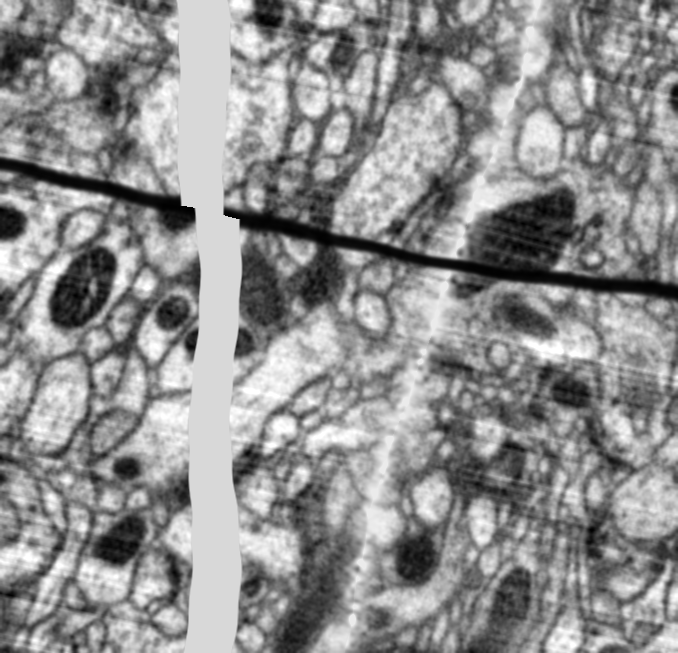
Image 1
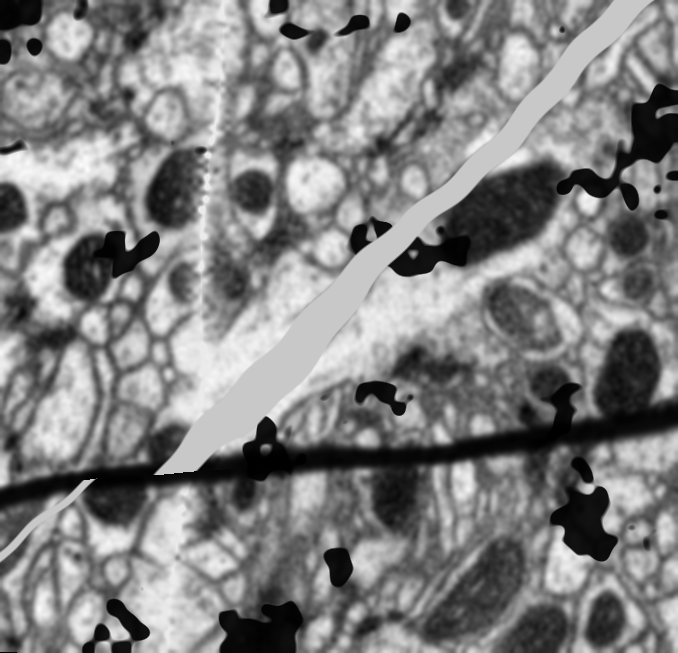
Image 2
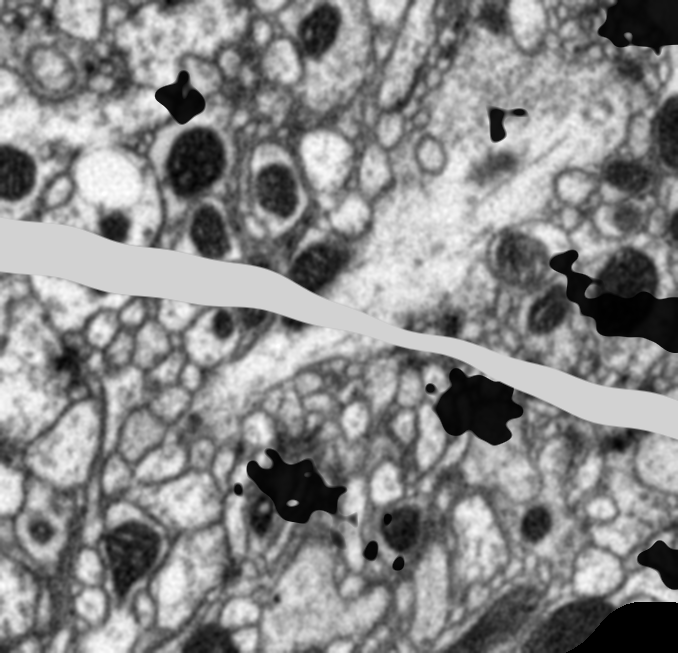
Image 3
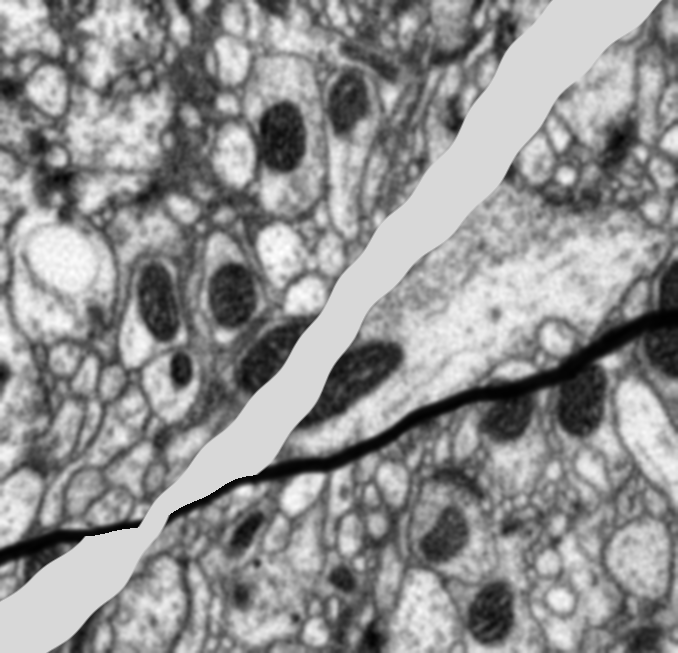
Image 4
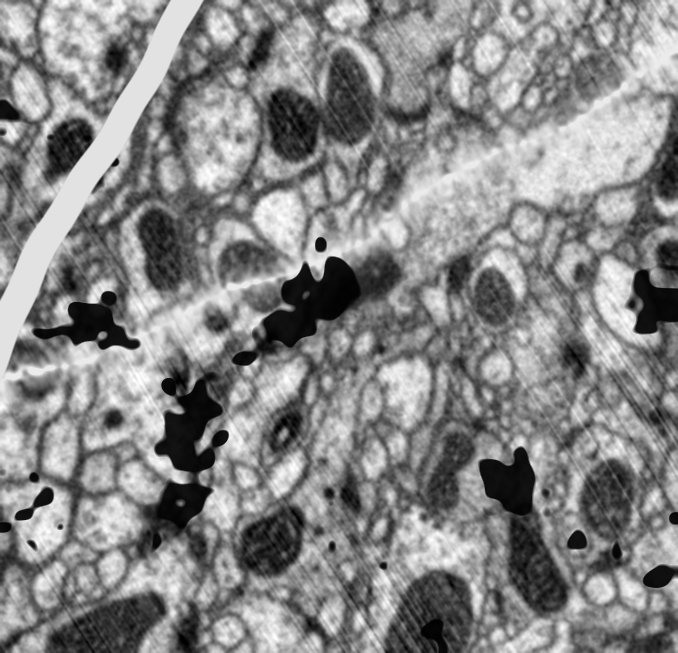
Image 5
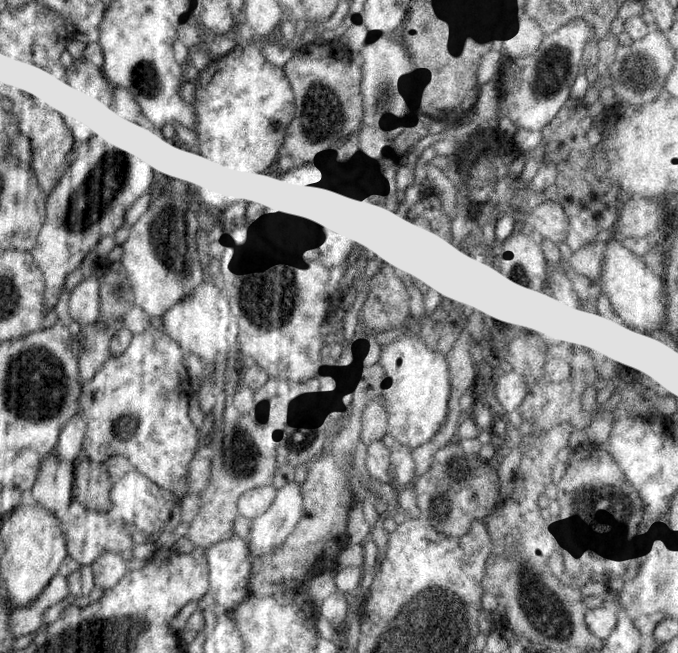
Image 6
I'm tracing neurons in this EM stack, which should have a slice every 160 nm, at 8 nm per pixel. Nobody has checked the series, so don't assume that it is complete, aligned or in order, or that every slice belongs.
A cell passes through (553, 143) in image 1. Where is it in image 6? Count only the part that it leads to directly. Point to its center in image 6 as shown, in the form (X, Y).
(522, 37)

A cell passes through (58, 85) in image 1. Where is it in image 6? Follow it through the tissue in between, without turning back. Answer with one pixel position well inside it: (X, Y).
(87, 83)

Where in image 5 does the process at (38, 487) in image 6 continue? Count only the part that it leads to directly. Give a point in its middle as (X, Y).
(60, 446)

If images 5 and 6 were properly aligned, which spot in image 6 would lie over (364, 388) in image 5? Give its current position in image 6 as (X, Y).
(375, 411)

